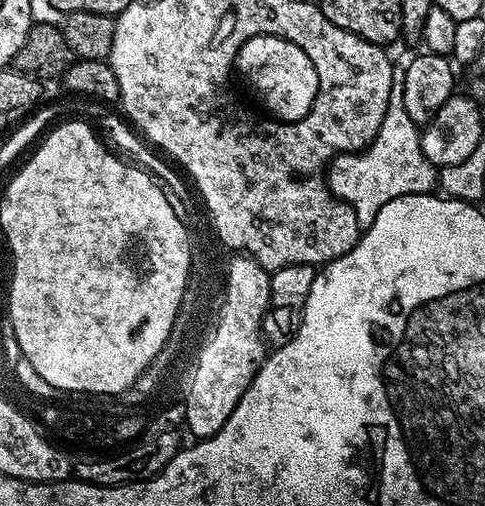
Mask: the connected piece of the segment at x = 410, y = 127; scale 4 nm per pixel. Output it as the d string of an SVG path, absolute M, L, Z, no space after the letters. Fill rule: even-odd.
M397 66L393 72L389 106L373 142L362 152L344 152L342 156L335 157L325 173L331 193L354 207L363 226L371 223L371 218L377 215L381 206L385 206L385 202L422 192L431 194L437 188L437 169L421 150L421 128L405 110L403 86L403 68Z

